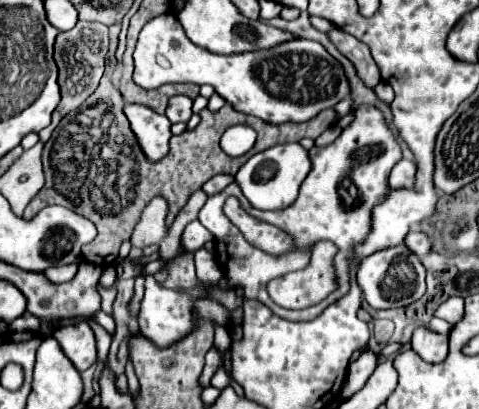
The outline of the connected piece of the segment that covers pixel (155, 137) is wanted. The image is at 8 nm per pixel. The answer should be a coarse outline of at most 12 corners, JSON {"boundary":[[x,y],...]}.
{"boundary":[[125,105],[143,153],[169,151],[171,121],[145,105]]}

